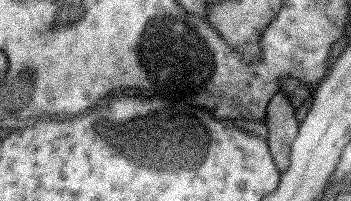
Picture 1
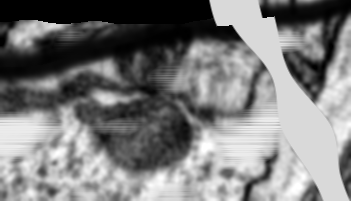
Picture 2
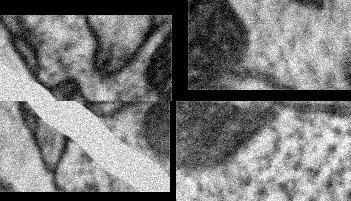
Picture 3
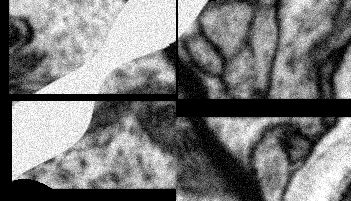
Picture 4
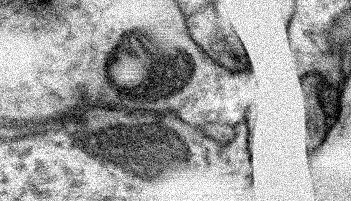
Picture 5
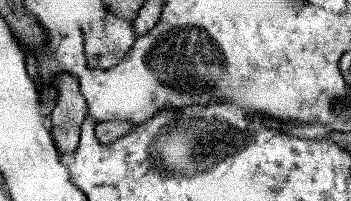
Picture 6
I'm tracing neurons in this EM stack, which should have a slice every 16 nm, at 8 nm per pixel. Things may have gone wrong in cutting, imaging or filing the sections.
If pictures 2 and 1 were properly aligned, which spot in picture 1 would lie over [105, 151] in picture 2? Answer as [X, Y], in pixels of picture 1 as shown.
[124, 161]

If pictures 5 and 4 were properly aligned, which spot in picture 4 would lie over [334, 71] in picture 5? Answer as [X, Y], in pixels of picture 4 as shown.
[315, 123]

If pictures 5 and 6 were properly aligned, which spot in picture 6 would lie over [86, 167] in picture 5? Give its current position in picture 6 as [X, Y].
[244, 163]

